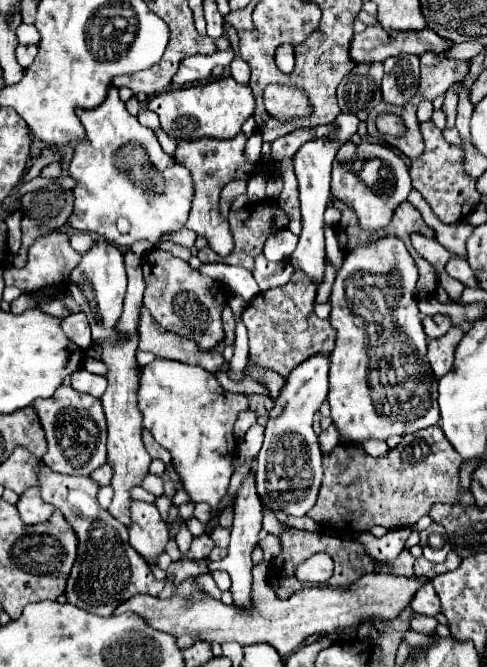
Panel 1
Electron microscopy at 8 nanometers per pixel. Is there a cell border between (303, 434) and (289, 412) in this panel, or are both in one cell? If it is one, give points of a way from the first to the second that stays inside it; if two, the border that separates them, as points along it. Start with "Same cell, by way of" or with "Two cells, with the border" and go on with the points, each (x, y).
Same cell, by way of (295, 424)

